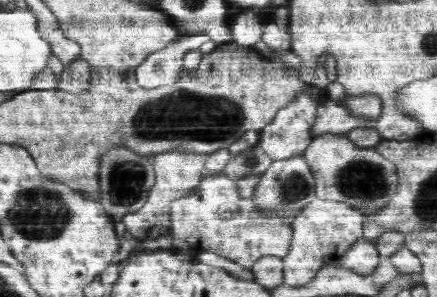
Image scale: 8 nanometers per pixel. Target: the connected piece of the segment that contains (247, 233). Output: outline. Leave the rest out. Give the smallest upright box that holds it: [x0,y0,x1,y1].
[171,175,292,270]

